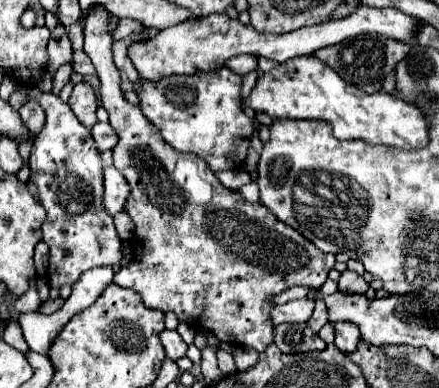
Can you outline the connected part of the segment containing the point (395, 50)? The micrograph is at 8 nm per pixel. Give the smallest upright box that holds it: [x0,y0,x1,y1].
[314,35,412,93]

